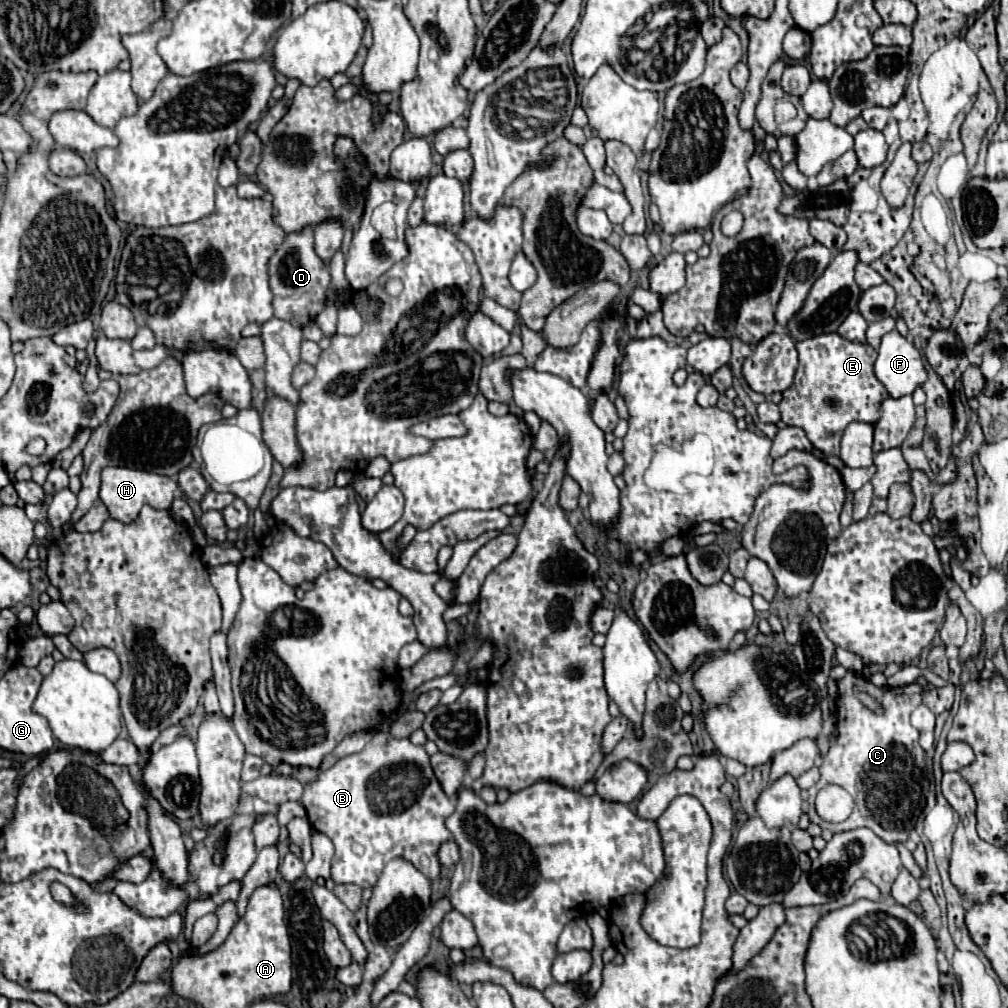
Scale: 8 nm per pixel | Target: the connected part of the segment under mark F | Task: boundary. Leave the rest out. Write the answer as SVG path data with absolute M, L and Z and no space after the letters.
M896 329L882 337L874 373L892 397L910 395L926 381L926 369L920 351Z

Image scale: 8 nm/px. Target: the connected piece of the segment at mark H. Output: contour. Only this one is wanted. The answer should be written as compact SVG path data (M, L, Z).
M106 467L102 471L100 499L104 501L106 509L110 511L110 517L118 519L122 523L134 521L138 517L142 505L150 505L154 509L170 509L176 491L178 491L178 483L174 483L174 479L170 479L166 475L156 475L150 471L128 469L128 467Z

